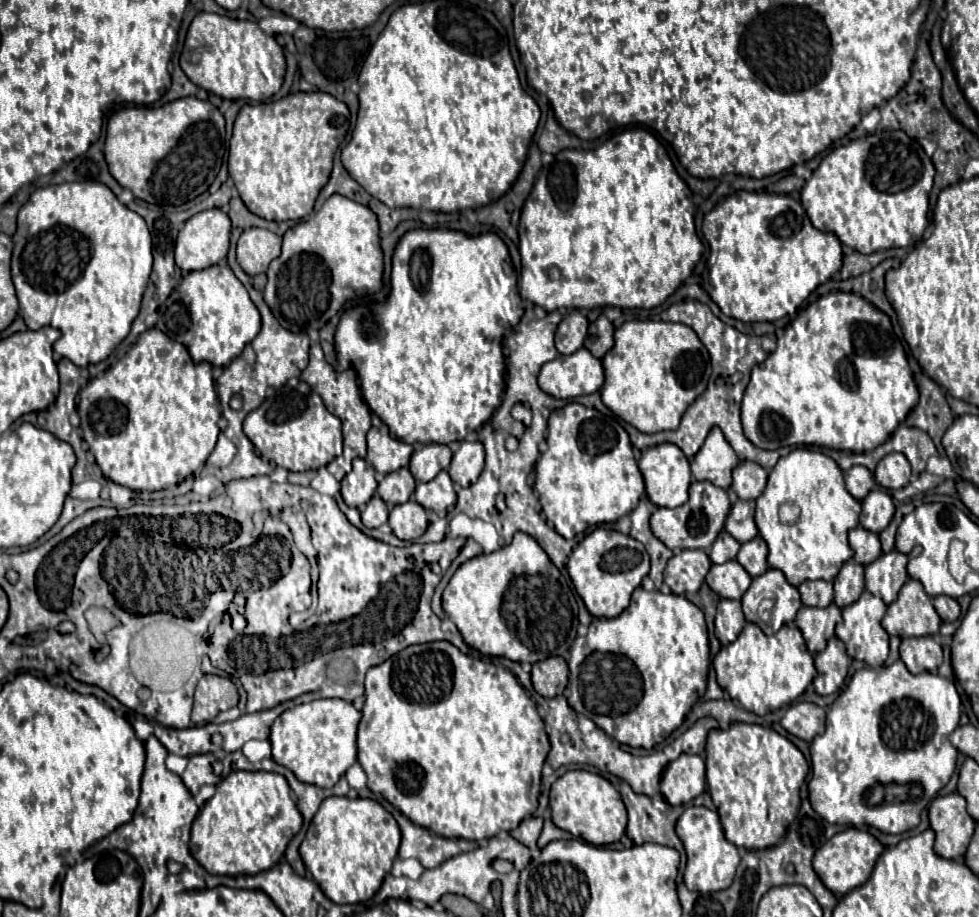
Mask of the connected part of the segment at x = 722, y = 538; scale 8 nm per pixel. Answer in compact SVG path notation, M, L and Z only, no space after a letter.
M722 531L712 545L710 559L712 563L726 563L728 559L734 559L738 555L738 549L740 549L740 543L732 535L728 535L728 531Z

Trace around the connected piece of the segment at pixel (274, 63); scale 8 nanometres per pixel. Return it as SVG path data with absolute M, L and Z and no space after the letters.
M198 13L188 29L180 67L192 83L222 99L264 101L280 91L286 73L286 59L276 39L264 33L256 21Z

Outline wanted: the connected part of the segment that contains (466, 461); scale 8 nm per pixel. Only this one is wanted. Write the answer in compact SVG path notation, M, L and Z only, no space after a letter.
M462 441L460 449L454 453L452 463L448 467L452 481L462 485L462 487L468 487L468 485L476 483L482 469L484 469L484 447L482 447L482 443L480 441L474 441L474 443Z

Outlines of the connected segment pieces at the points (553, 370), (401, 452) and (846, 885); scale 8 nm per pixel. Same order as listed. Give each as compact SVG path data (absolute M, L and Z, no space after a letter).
M586 347L572 355L558 355L554 361L548 361L542 365L540 375L538 375L538 385L552 397L558 399L570 399L578 395L588 395L594 391L600 391L604 385L604 367L602 361L596 359Z
M386 425L372 427L368 431L368 461L380 475L388 475L400 467L406 467L412 451L412 445L394 439Z
M856 827L844 829L840 833L836 833L832 839L828 839L828 843L824 843L816 855L814 855L814 871L818 873L818 877L822 879L822 883L836 895L844 895L860 885L864 885L868 881L868 877L872 875L876 861L880 857L880 853L884 851L882 843L870 835L868 831L860 831Z

